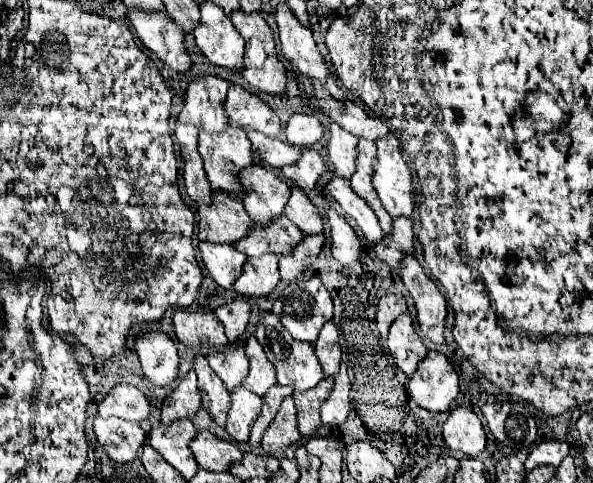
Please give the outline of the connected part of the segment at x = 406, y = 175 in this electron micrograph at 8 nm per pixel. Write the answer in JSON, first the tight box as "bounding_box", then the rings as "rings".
{"bounding_box":[372,133,414,217],"rings":[[[388,133],[376,139],[376,169],[372,185],[392,217],[412,217],[414,187],[412,173],[398,149],[398,139]]]}

